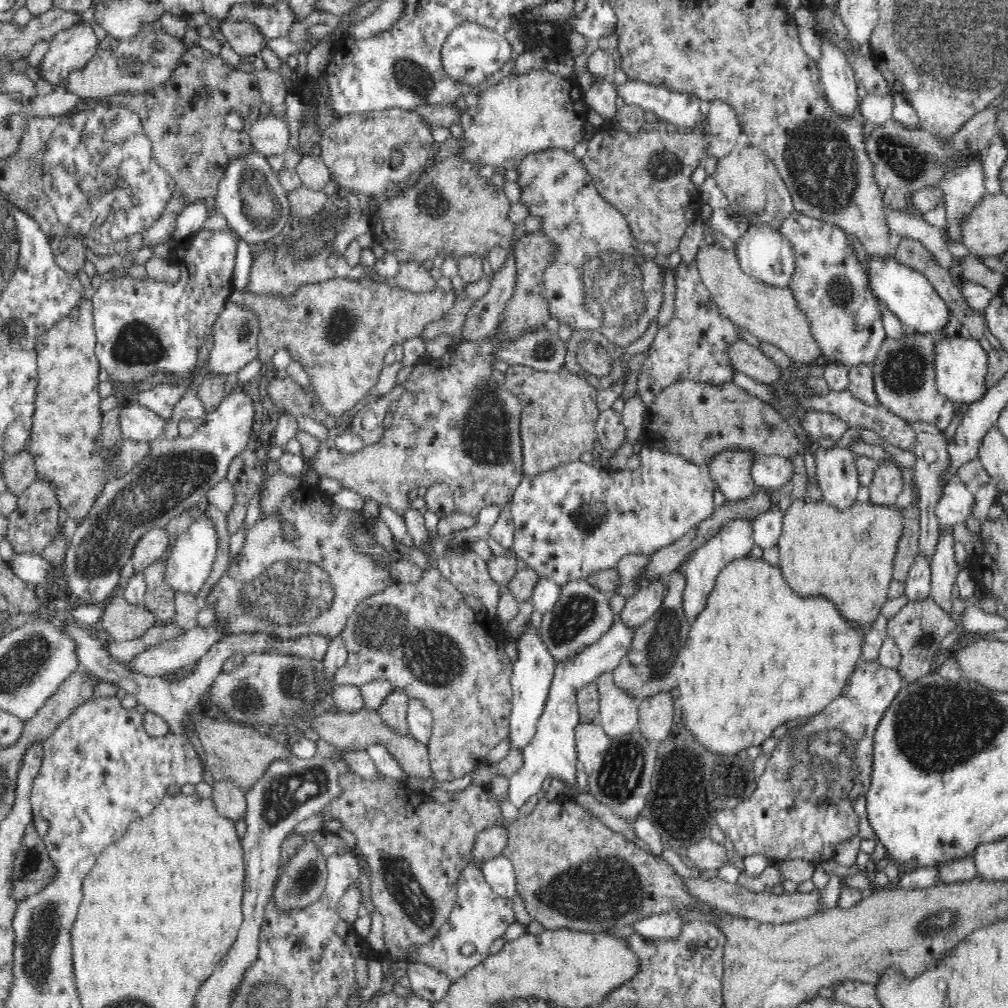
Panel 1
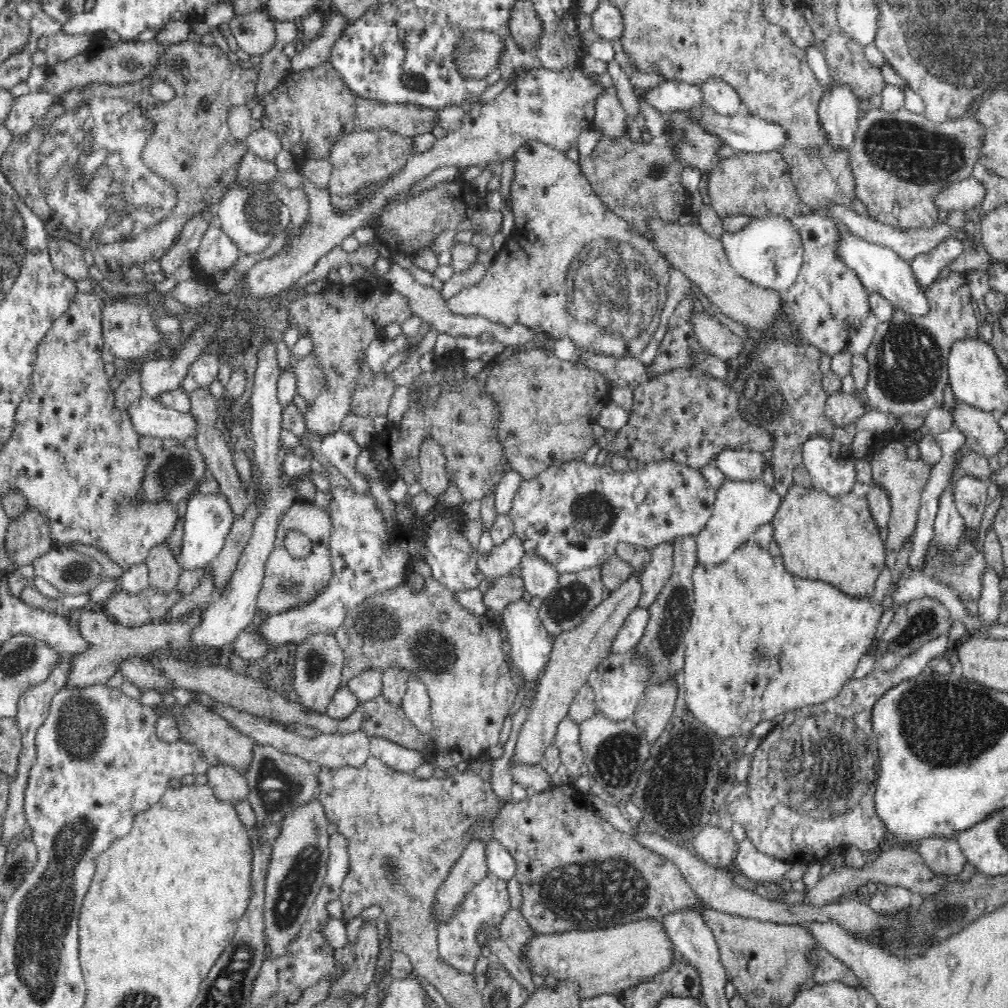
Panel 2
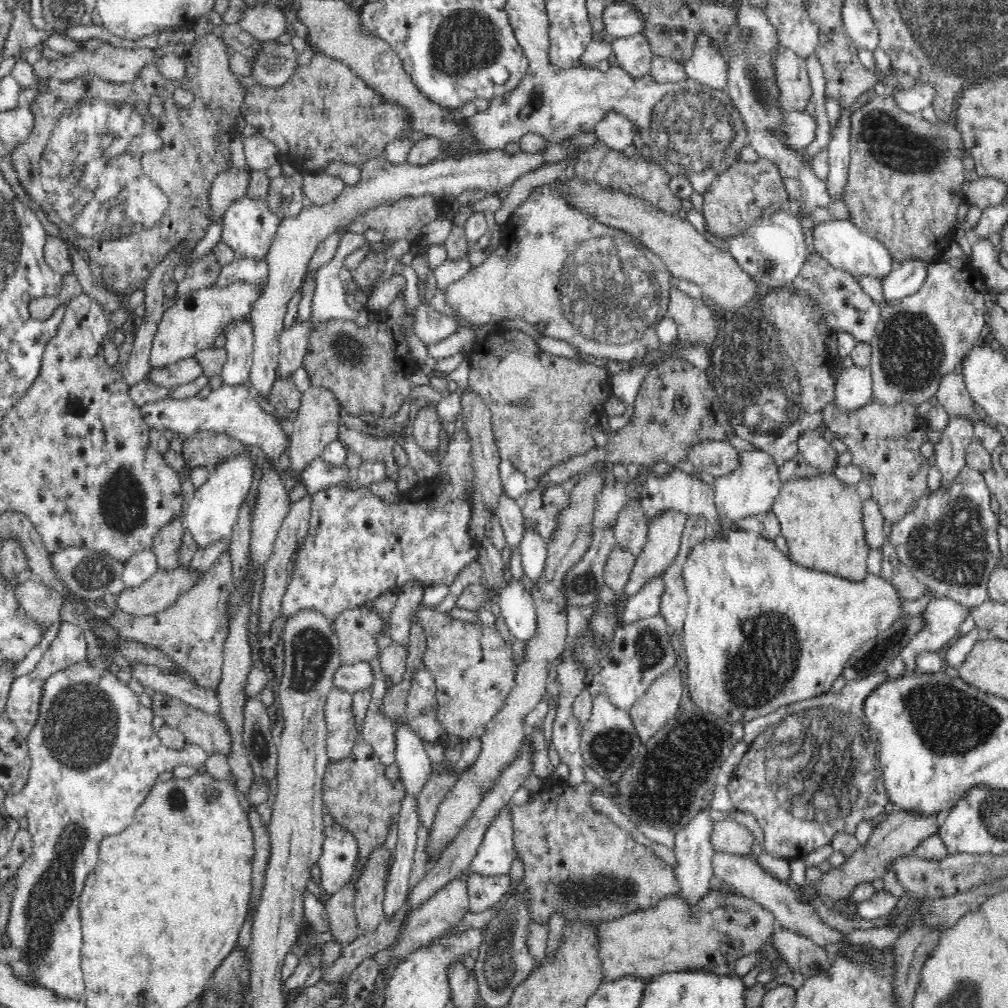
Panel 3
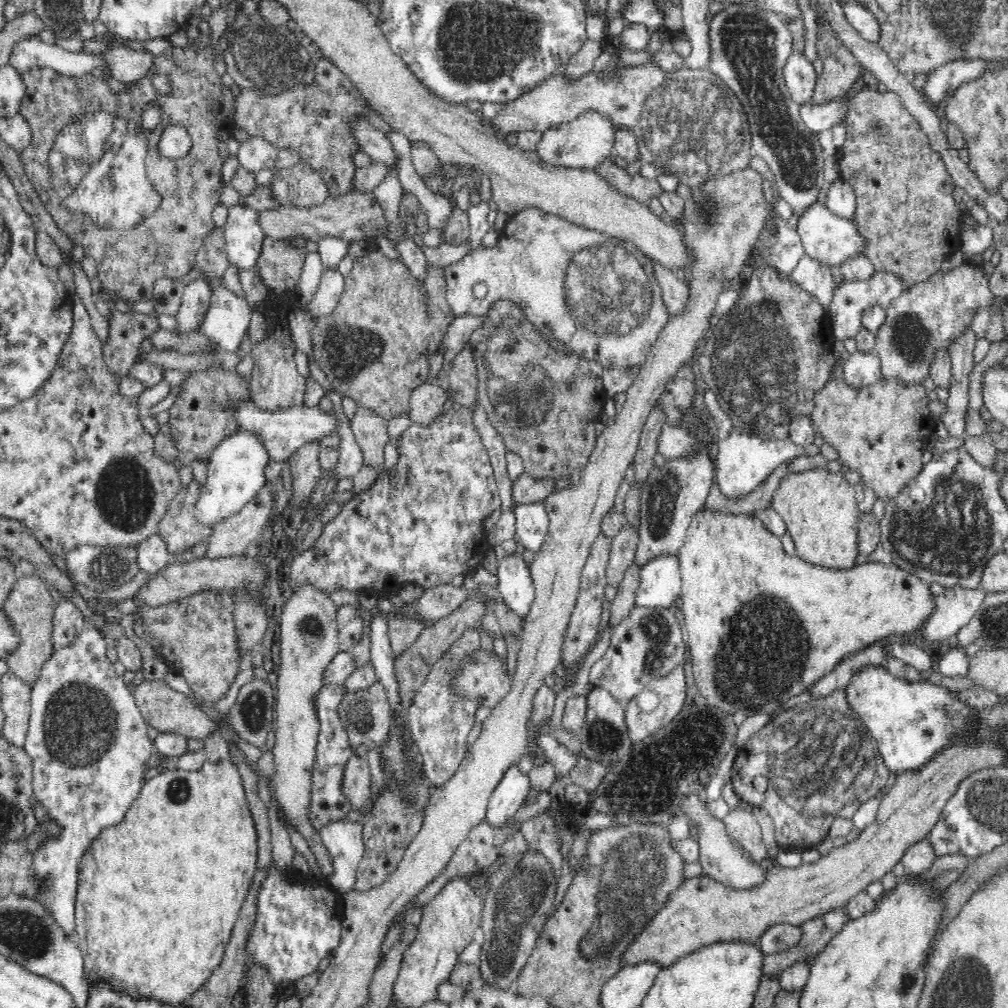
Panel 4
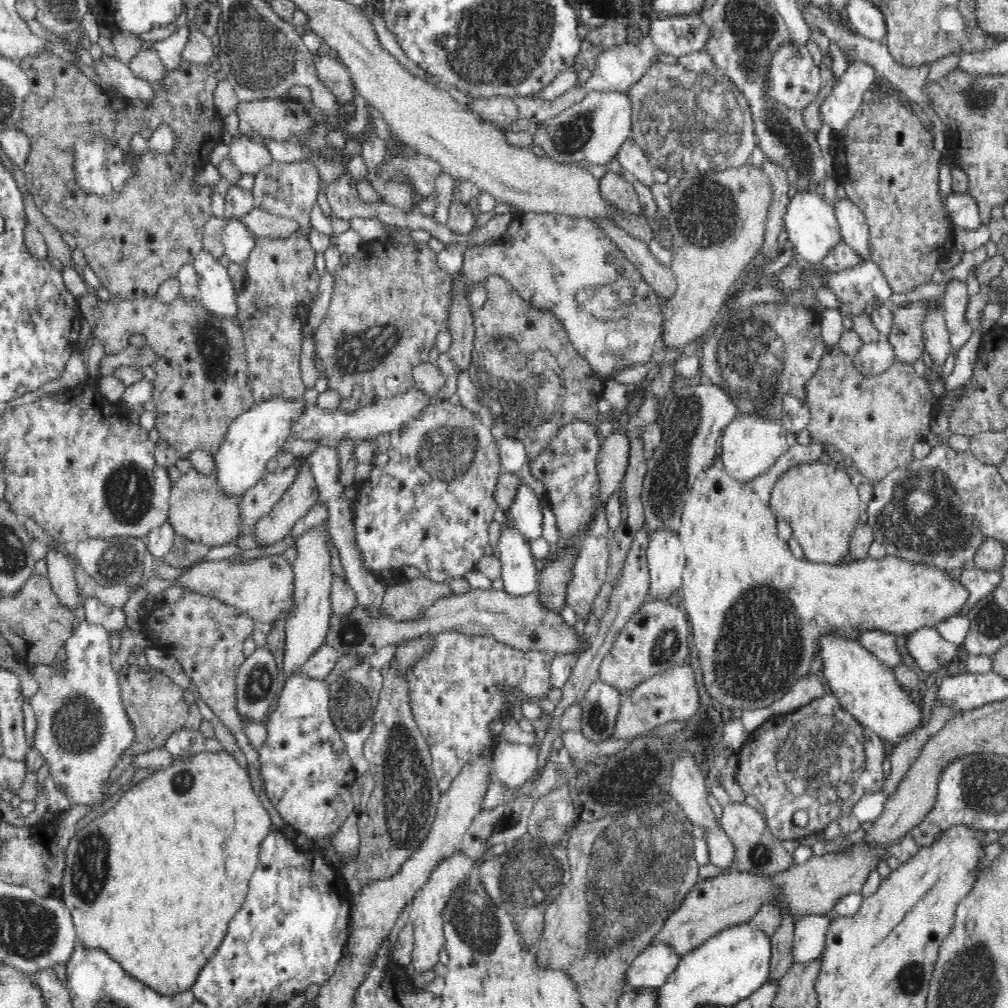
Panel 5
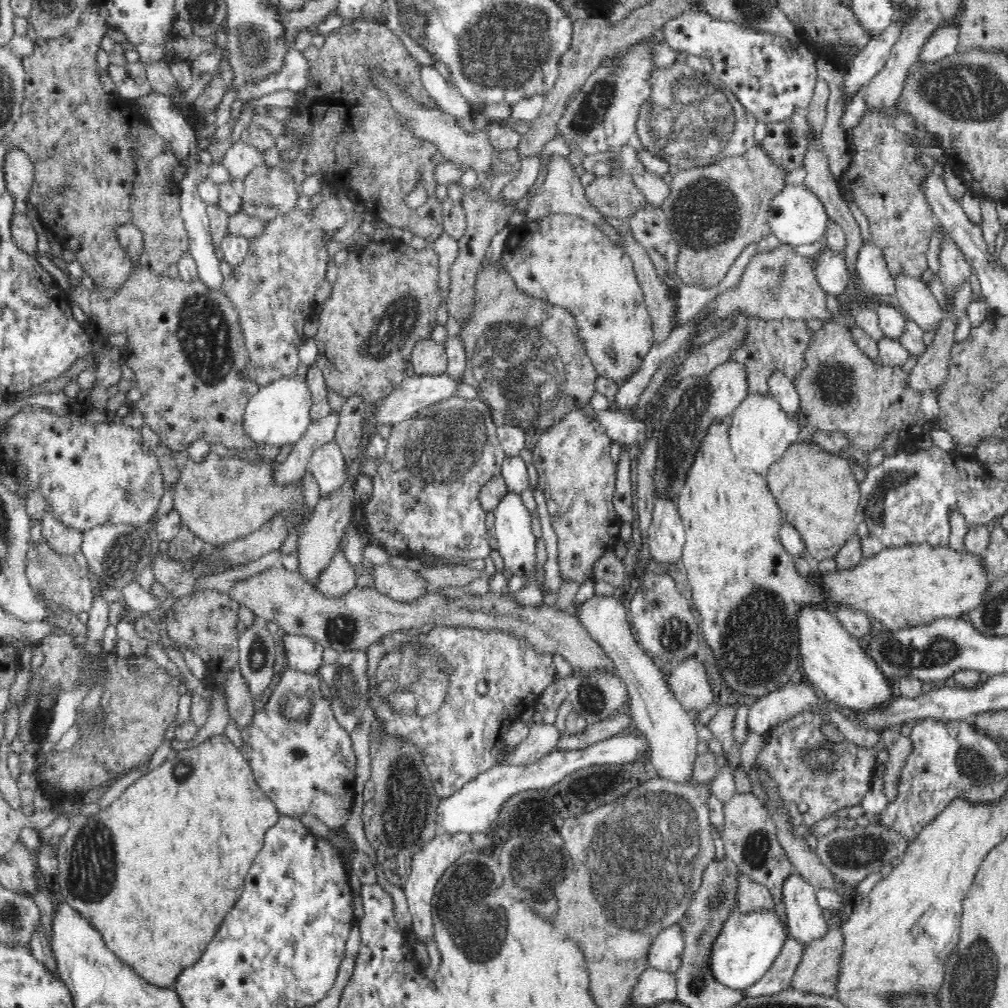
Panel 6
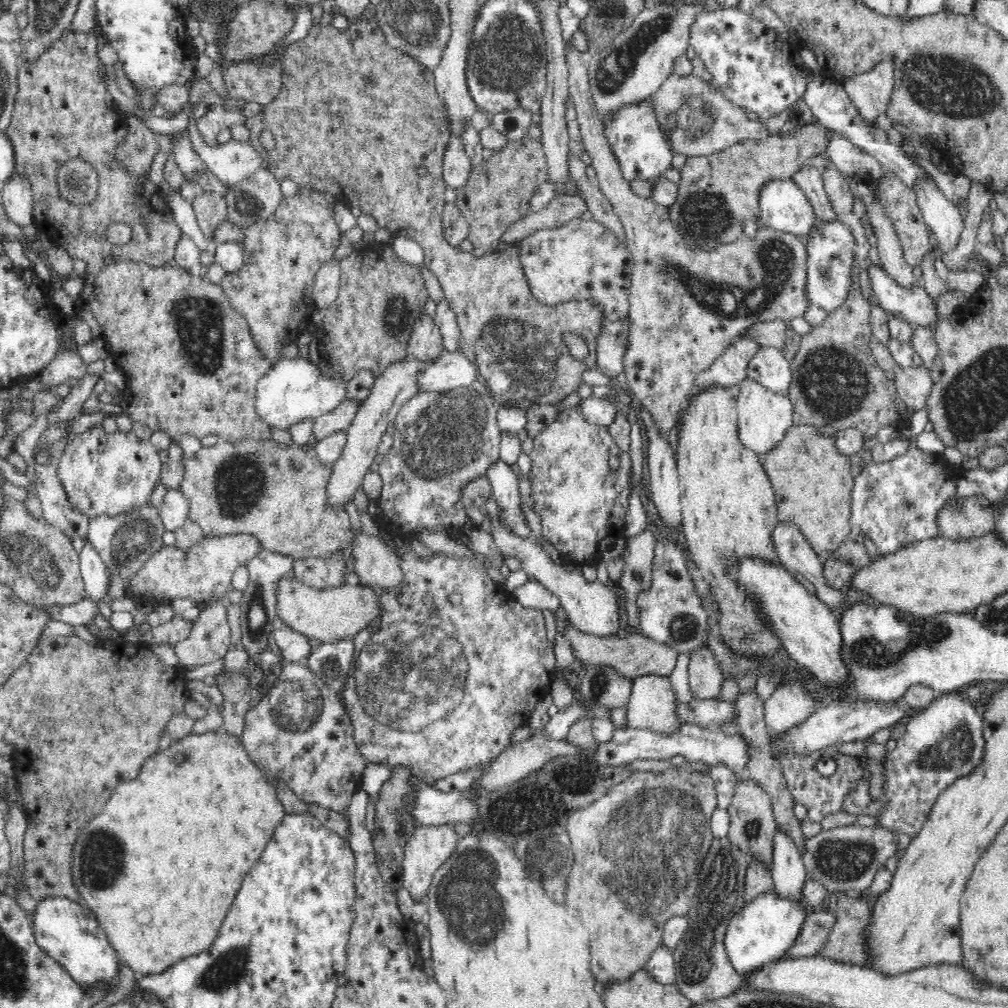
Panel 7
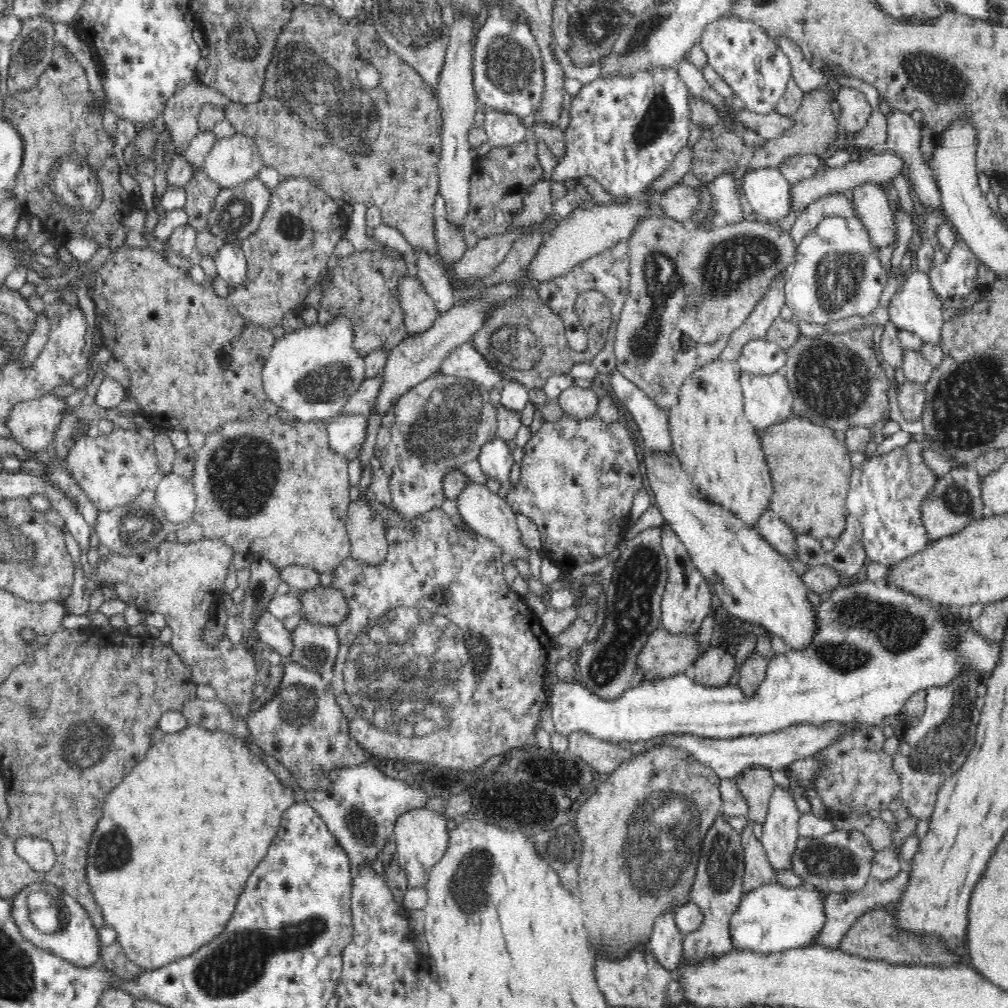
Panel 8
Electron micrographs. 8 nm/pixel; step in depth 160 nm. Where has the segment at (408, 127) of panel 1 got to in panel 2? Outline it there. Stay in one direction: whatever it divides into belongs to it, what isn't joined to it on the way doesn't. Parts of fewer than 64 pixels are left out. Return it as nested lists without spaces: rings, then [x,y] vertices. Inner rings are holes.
[[[357,131],[343,137],[330,148],[332,174],[327,184],[329,194],[346,196],[370,183],[387,181],[402,170],[412,156],[412,139],[400,137],[390,131]]]

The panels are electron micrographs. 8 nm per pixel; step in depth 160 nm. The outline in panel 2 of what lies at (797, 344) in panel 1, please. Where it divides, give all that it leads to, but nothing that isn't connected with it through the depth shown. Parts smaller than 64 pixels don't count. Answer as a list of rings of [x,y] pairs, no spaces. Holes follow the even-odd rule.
[[[656,215],[645,218],[645,230],[670,268],[678,269],[690,282],[694,282],[726,317],[748,326],[750,330],[764,330],[775,321],[777,310],[784,304],[783,294],[741,277],[730,264],[720,239],[708,235],[700,225],[690,223],[682,226],[678,221],[666,221]]]

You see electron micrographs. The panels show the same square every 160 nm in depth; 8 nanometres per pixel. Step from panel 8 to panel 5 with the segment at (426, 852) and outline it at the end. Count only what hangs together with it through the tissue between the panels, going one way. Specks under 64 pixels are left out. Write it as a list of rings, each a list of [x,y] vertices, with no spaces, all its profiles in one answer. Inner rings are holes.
[[[460,849],[456,850],[452,856],[446,856],[444,860],[439,860],[430,870],[428,880],[424,882],[424,886],[413,895],[410,902],[409,920],[412,922],[412,930],[414,930],[414,950],[412,952],[412,966],[416,972],[426,972],[434,970],[434,966],[440,962],[439,953],[445,947],[443,939],[443,926],[440,916],[441,908],[445,905],[449,894],[456,886],[460,886],[470,874],[472,874],[473,866],[478,863],[465,854]]]

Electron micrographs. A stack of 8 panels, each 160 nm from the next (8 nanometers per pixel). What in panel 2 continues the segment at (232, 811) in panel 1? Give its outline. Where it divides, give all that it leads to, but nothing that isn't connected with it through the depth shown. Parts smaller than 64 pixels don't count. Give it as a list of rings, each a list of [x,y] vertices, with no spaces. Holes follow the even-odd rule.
[[[228,763],[210,766],[207,777],[207,783],[215,791],[216,797],[220,799],[228,799],[236,804],[249,794],[245,775]]]

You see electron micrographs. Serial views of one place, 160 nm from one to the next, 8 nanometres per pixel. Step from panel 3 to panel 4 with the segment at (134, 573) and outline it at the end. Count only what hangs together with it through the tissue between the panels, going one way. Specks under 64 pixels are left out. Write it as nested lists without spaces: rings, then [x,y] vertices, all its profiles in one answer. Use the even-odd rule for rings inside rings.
[[[156,532],[137,544],[138,565],[142,572],[155,574],[170,564],[173,557],[168,552],[168,545],[160,533]]]

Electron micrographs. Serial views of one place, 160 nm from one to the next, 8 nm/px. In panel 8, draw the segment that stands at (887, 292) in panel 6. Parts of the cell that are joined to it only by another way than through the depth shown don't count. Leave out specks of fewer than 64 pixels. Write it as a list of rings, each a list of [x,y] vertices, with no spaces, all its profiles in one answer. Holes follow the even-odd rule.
[[[914,269],[912,274],[903,282],[890,300],[888,306],[890,321],[900,330],[912,332],[918,336],[924,344],[938,347],[943,346],[942,328],[946,320],[945,313],[941,309],[937,296],[929,290],[929,278],[924,272]]]

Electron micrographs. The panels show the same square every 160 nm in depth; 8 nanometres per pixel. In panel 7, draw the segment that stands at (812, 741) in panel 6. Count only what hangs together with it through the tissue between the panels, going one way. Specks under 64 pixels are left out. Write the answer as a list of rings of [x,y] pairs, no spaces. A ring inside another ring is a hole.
[[[830,746],[818,752],[810,752],[806,756],[780,756],[778,762],[787,780],[795,804],[800,803],[808,810],[808,816],[815,822],[821,822],[825,816],[836,814],[842,810],[844,795],[853,789],[861,775],[861,768],[856,757],[844,756],[836,746]]]

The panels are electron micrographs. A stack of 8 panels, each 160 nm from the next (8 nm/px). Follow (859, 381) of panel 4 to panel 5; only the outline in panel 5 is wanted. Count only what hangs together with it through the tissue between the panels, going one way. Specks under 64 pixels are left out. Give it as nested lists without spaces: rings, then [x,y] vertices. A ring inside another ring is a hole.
[[[882,335],[876,342],[863,344],[854,358],[855,364],[865,374],[885,373],[897,363],[894,348],[885,335]]]

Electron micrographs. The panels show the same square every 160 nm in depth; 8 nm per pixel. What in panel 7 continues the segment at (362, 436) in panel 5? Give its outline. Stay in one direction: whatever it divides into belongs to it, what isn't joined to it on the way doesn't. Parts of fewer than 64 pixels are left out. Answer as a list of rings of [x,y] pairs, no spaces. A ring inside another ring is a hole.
[[[462,349],[458,352],[443,350],[440,358],[419,375],[421,390],[452,390],[455,386],[471,385],[473,390],[480,390],[490,396],[490,390],[479,380],[477,366]]]

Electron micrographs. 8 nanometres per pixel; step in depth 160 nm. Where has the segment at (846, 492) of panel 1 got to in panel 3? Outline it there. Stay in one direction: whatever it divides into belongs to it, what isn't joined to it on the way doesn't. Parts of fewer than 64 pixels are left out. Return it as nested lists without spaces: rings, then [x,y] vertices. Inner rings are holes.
[[[814,429],[802,430],[797,438],[797,450],[811,466],[820,469],[822,473],[835,474],[840,448],[826,442]]]

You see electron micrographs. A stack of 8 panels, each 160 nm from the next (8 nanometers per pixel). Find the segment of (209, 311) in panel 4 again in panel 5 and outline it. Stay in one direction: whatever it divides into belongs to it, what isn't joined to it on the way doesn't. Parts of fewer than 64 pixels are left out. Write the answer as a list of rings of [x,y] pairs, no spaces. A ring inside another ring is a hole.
[[[204,248],[199,250],[192,263],[198,275],[198,297],[204,303],[204,307],[214,311],[216,315],[226,315],[235,320],[237,290],[227,273],[227,268]]]

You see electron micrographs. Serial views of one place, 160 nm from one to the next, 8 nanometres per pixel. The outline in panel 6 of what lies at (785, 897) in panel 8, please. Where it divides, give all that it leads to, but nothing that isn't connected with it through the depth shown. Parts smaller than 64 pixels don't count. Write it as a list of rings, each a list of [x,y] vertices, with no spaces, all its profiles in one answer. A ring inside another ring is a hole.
[[[756,907],[754,910],[745,913],[737,911],[728,917],[724,922],[723,929],[720,930],[715,942],[715,952],[713,953],[712,971],[730,987],[746,990],[771,967],[771,964],[778,959],[784,949],[789,926],[784,921],[776,908]]]

